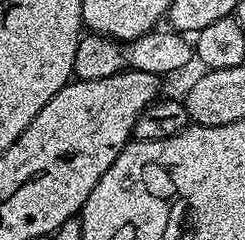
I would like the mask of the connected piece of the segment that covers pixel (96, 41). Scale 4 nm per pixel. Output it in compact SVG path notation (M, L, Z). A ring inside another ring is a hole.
M96 34L82 35L81 40L75 46L75 66L73 76L78 80L94 80L95 78L107 78L120 72L146 72L162 78L168 77L168 72L181 72L195 60L195 52L190 41L185 38L173 38L177 40L153 40L154 38L142 38L140 40L110 40L108 36Z

